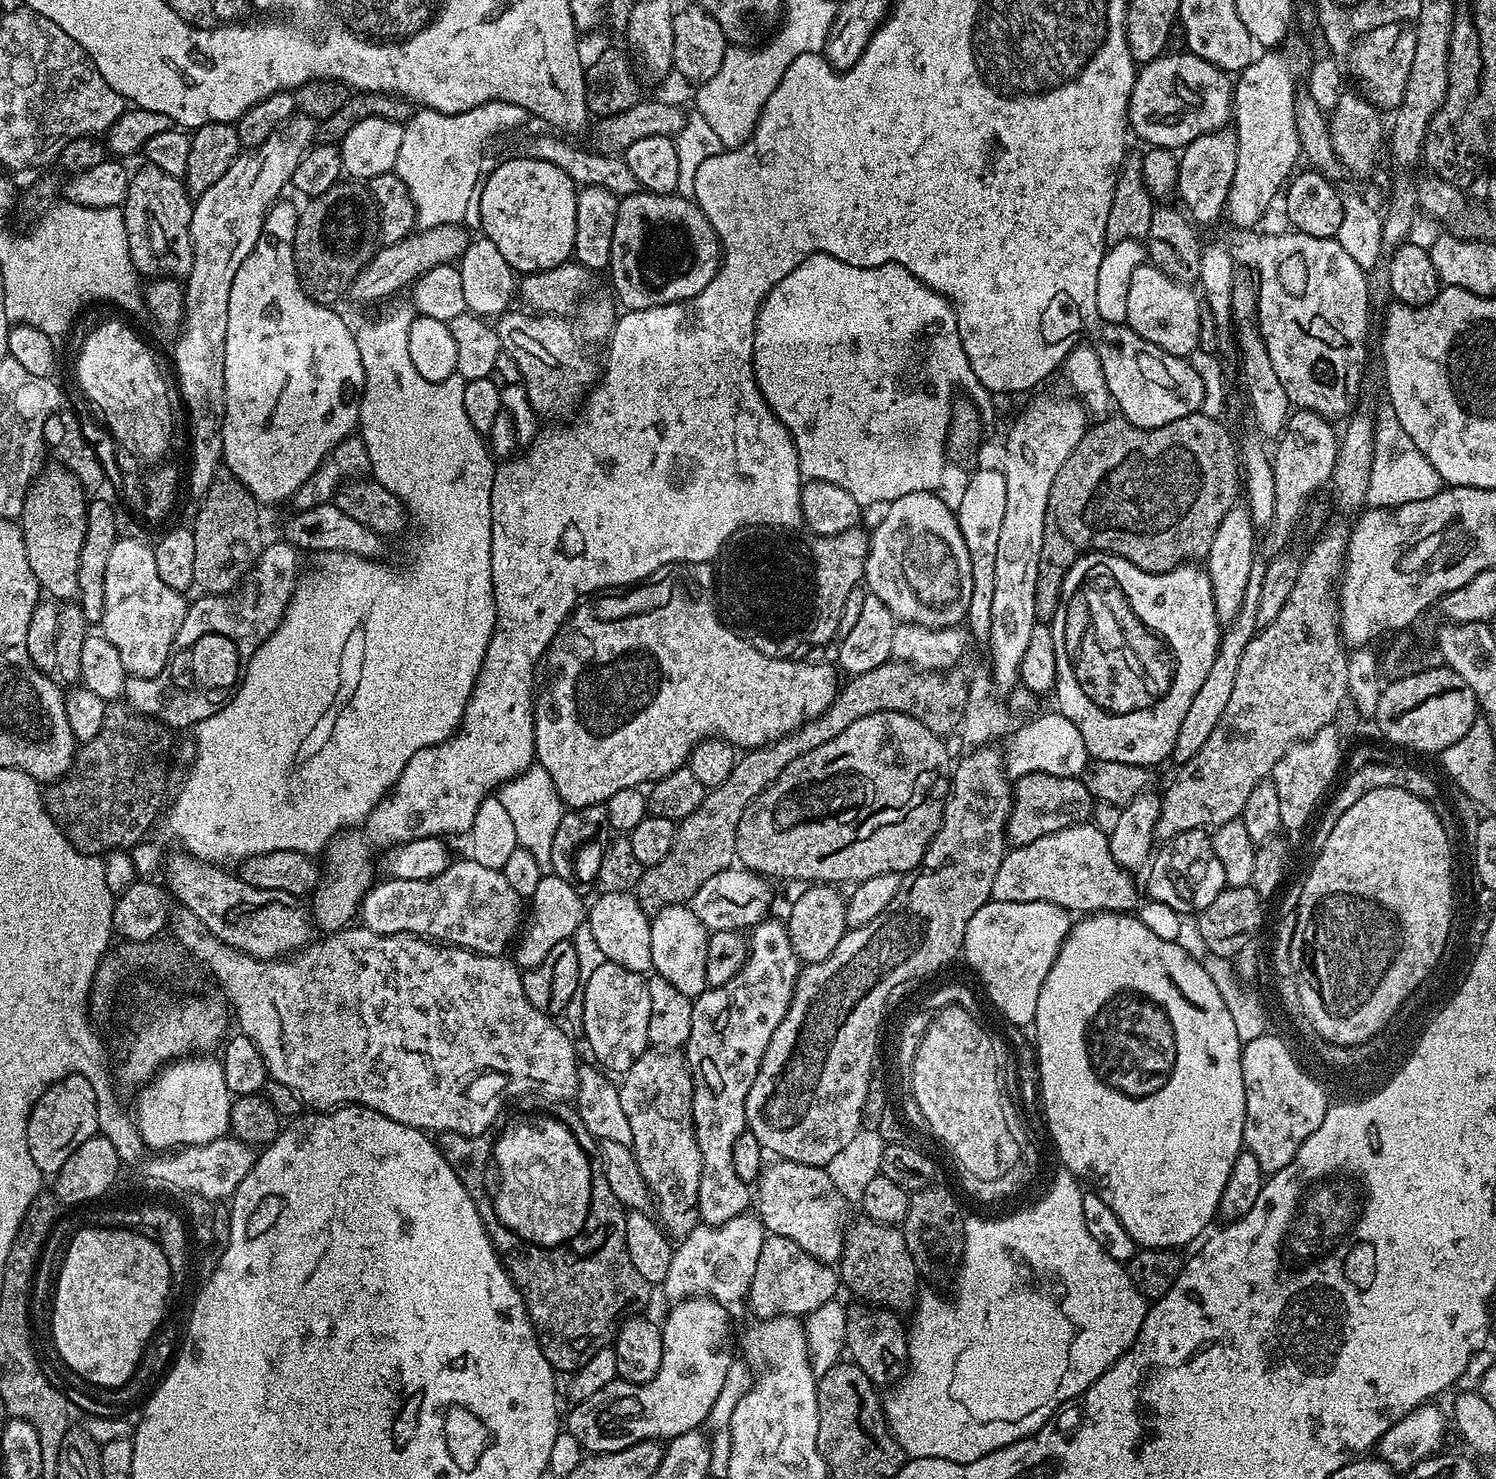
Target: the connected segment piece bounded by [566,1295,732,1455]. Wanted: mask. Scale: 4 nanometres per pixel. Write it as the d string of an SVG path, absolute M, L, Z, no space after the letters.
M701 1295L677 1301L672 1307L661 1327L662 1363L650 1382L634 1384L617 1378L583 1403L571 1407L572 1412L566 1416L567 1431L577 1438L587 1453L600 1455L646 1440L666 1442L678 1434L695 1431L705 1423L718 1394L731 1375L732 1332L727 1312L729 1309L723 1303Z

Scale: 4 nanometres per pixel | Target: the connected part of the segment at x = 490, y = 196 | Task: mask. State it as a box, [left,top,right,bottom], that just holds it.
[478,154,578,274]

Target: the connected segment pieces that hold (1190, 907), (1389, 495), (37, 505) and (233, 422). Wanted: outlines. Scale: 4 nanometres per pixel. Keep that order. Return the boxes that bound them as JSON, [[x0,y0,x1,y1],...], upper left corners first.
[[1146,828,1226,914],[1366,402,1445,508],[18,462,90,602],[224,202,364,505]]

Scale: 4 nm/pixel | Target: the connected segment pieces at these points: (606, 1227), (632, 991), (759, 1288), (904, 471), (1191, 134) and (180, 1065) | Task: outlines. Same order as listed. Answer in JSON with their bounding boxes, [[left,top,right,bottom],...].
[[507,1118,654,1374],[582,962,652,1074],[747,1234,841,1317],[752,252,954,506],[1128,52,1234,150],[134,1058,234,1150]]

